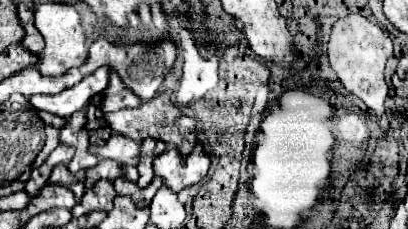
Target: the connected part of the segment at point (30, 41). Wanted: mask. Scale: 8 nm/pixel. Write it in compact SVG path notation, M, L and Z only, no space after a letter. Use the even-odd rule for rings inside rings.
M33 27L33 35L27 33L27 35L21 39L21 45L23 45L25 49L29 49L31 53L39 55L39 53L43 51L43 37L41 37L41 33Z

